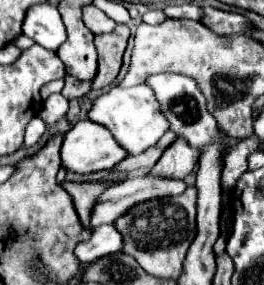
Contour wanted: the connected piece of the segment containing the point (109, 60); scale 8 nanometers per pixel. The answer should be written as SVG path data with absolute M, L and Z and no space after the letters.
M119 24L109 34L95 36L98 69L92 81L92 89L100 90L107 88L117 78L121 62L123 62L123 52L125 52L125 46L127 46L127 38L129 38L129 28L123 26L123 24Z

